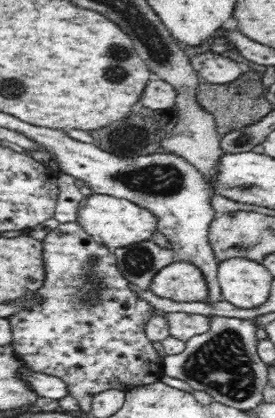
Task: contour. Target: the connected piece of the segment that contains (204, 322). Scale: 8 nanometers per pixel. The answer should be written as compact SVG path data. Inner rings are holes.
M159 309L151 310L151 316L165 316L169 325L169 335L184 343L192 336L206 333L210 329L210 318L187 313L165 313Z

